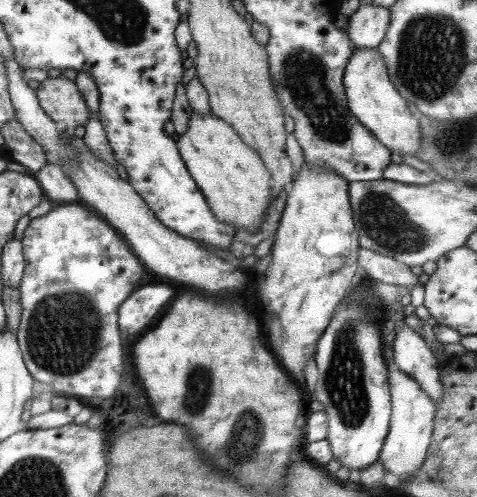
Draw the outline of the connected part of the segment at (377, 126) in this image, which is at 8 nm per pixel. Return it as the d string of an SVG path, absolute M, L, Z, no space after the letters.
M376 48L353 50L342 74L342 85L351 114L383 146L391 152L408 155L419 148L418 117L409 112L407 101L395 90L383 57Z

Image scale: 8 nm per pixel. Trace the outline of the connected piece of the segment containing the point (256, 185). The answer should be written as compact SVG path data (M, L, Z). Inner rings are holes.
M192 113L187 131L179 136L176 145L187 172L201 191L215 220L228 224L235 230L237 228L247 232L259 230L263 219L266 217L266 211L270 203L271 185L269 171L265 168L259 155L239 139L226 122L211 114L199 115Z

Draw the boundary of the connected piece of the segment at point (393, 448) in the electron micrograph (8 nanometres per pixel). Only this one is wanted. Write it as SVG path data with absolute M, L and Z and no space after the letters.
M399 370L388 372L388 387L391 406L390 421L378 459L383 464L383 472L403 480L419 472L419 466L423 464L426 448L431 440L436 408L419 384Z

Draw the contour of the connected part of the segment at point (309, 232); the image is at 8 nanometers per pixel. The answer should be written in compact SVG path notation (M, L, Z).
M303 163L296 179L289 184L286 205L282 209L275 240L270 247L271 262L264 270L263 282L256 286L255 298L261 302L261 310L270 318L269 324L265 326L269 352L299 389L304 388L305 366L309 358L314 358L317 342L329 324L335 307L346 295L357 268L359 236L352 221L347 183L332 170L314 168Z

